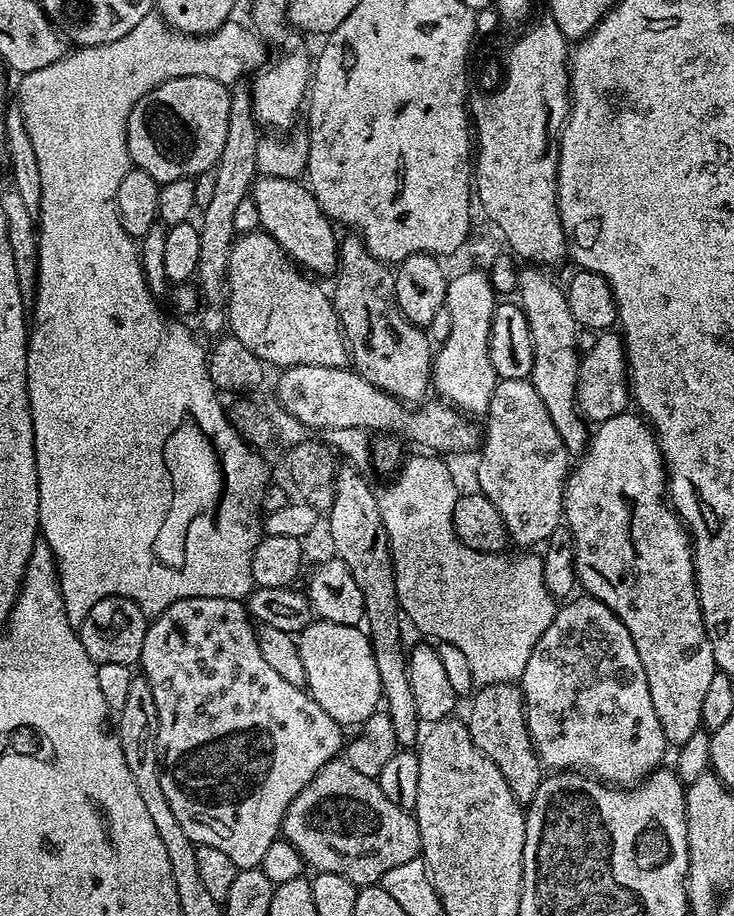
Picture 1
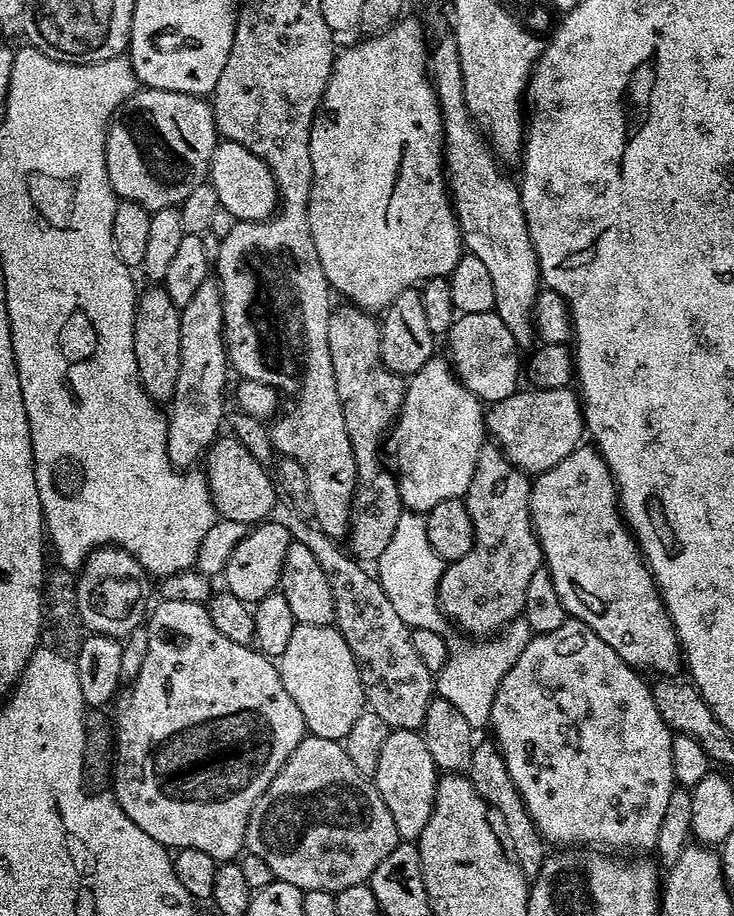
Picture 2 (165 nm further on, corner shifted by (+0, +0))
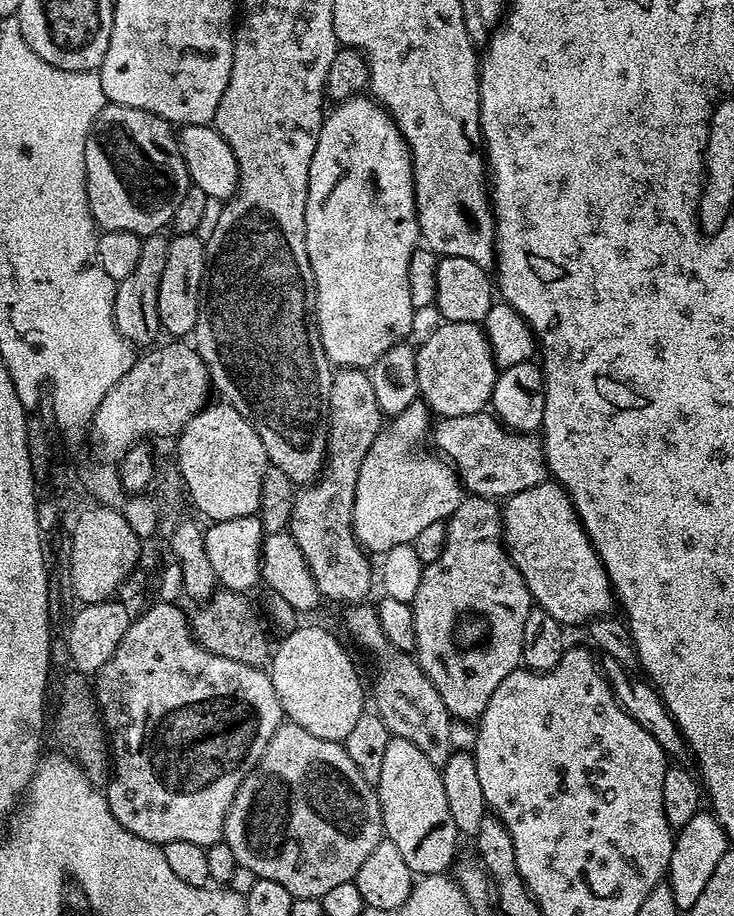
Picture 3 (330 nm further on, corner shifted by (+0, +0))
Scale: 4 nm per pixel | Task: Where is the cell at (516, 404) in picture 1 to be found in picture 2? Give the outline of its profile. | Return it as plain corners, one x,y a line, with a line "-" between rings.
485,443
478,454
474,478
462,499
472,519
475,540
464,558
449,563
440,579
440,611
461,633
472,638
491,638
507,629
523,613
526,589
534,570
542,566
540,543
532,528
530,494
532,480
529,473
516,468
505,458
495,443

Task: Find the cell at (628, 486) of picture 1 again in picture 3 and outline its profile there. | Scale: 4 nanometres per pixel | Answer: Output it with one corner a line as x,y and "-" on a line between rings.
555,482
530,486
530,490
522,490
507,497
502,515
504,547
508,550
508,557
514,562
518,574
522,574
533,601
542,610
546,610
546,614
558,618
562,625
571,626
580,623
583,625
585,622
607,617
611,613
608,611
611,610
612,604
614,608
614,589
608,581
608,572
604,569
604,563
601,562
596,547
590,542
568,491
563,486

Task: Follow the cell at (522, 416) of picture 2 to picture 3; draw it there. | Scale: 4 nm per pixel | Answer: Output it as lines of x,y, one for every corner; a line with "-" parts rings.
488,410
458,418
446,416
439,423
434,428
435,435
440,435
439,451
456,469
461,485
471,495
496,500
545,483
548,464
544,461
543,443
535,435
509,430

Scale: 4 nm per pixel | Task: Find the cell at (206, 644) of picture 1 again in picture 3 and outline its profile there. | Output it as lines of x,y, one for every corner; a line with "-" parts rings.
156,602
153,608
148,609
141,616
137,615
126,630
122,642
118,642
118,650
114,650
110,662
106,662
106,666
102,666
102,670
95,673
94,691
110,741
112,781
109,782
108,788
106,787
106,795
114,818
118,818
118,822
122,822
126,830
138,834
138,838
146,838
155,844
163,846
170,842
194,842
207,849
212,844
221,843
224,834
224,816
230,810
230,802
234,802
234,794
238,794
238,786
242,786
246,774
250,774
250,770
256,768
270,738
274,738
281,724
285,723
286,717
278,702
278,694
274,690
271,675
263,667
234,662
202,647
192,635
189,617
186,612
184,616
180,606
176,602

